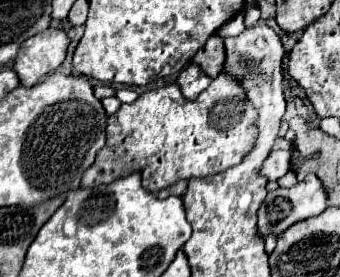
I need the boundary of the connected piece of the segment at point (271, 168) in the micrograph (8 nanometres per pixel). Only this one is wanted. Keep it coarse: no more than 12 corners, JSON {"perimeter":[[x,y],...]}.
{"perimeter":[[274,150],[260,174],[278,180],[290,170],[290,152]]}

